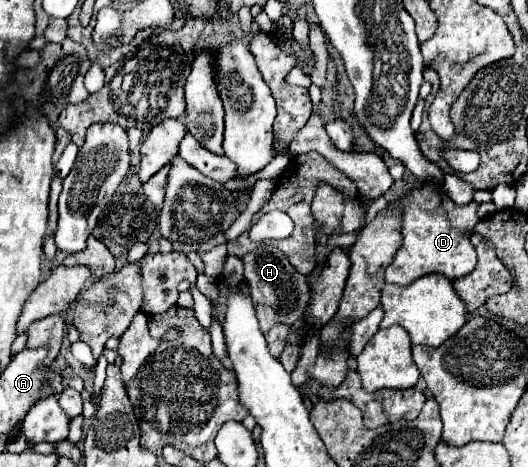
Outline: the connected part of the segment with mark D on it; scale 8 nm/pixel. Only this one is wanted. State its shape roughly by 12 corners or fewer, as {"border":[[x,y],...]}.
{"border":[[418,179],[386,207],[402,247],[384,281],[406,287],[478,263],[476,201],[458,207]]}

